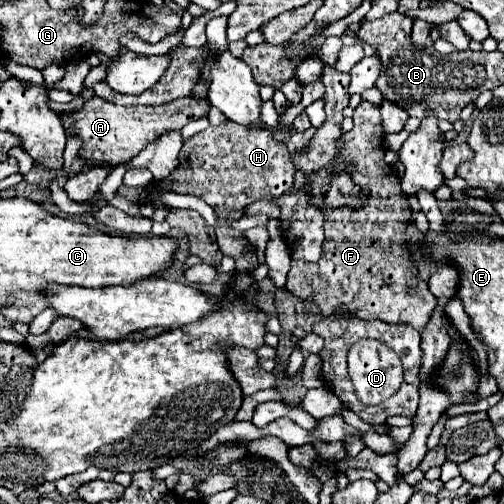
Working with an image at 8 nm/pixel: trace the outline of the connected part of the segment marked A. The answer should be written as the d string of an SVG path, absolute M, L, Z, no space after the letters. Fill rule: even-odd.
M93 97L91 101L85 101L83 107L73 109L71 113L63 113L61 121L67 133L77 135L83 145L79 149L79 157L87 161L89 165L109 165L117 167L123 163L129 163L139 151L143 151L151 141L161 137L163 133L171 129L181 129L187 119L195 121L203 115L207 115L209 103L205 99L177 99L173 103L157 105L157 107L119 107L113 103L105 103L105 99Z

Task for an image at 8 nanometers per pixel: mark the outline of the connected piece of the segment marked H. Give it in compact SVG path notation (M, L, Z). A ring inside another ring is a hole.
M225 123L221 127L207 127L205 131L187 139L179 151L179 165L167 179L157 181L159 191L189 193L201 197L215 209L219 217L217 245L223 255L239 259L243 251L243 233L231 229L231 221L237 221L245 213L245 207L259 200L277 199L291 189L295 165L283 142L276 141L266 129L247 129L237 123Z

